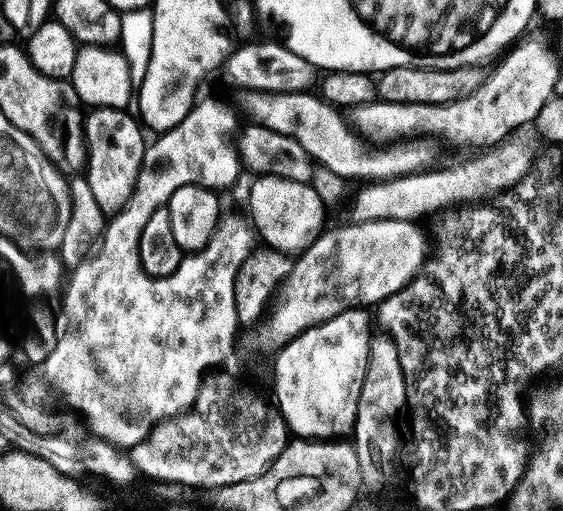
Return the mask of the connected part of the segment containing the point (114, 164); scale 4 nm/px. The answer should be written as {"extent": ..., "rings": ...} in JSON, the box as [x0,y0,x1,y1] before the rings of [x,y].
{"extent":[84,108,144,213],"rings":[[[94,108],[85,115],[84,142],[88,146],[86,175],[90,194],[94,194],[94,202],[98,202],[101,213],[122,210],[122,206],[130,200],[144,157],[144,134],[140,120],[131,111],[122,108]]]}

